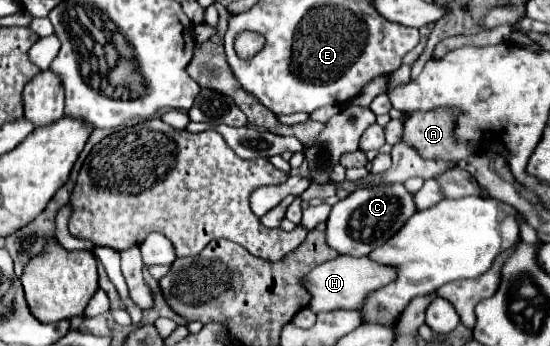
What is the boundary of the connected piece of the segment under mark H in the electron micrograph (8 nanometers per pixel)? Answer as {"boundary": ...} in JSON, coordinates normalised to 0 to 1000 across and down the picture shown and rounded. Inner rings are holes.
{"boundary":[[[615,740],[600,757],[575,769],[564,786],[564,798],[553,803],[553,827],[567,850],[560,890],[575,908],[578,902],[600,902],[600,896],[647,896],[651,884],[658,884],[665,873],[665,855],[673,855],[673,844],[680,844],[680,838],[687,838],[687,832],[695,832],[716,809],[720,809],[720,775],[716,769],[687,763],[687,757],[673,751],[669,740],[662,740],[662,746]]]}

